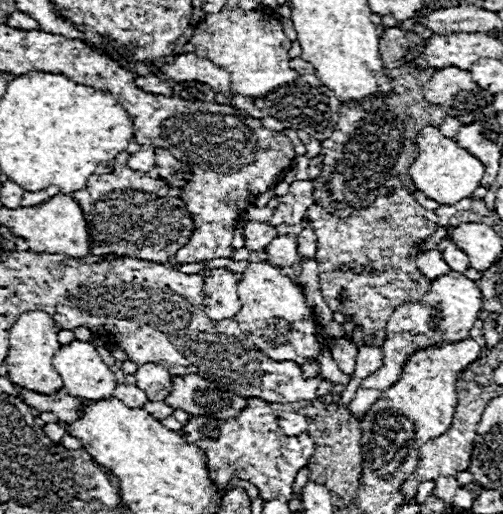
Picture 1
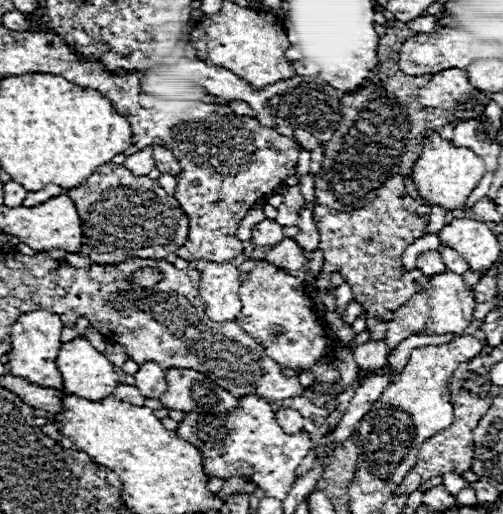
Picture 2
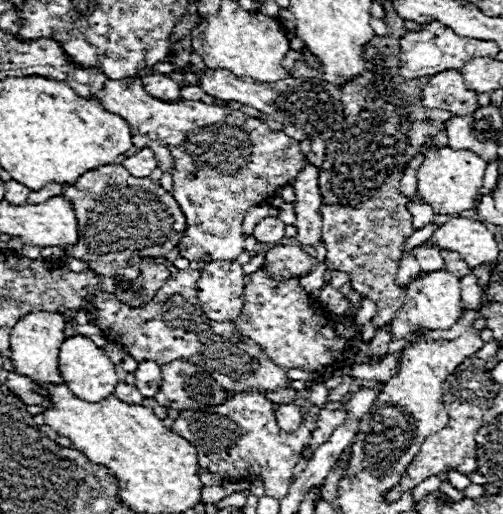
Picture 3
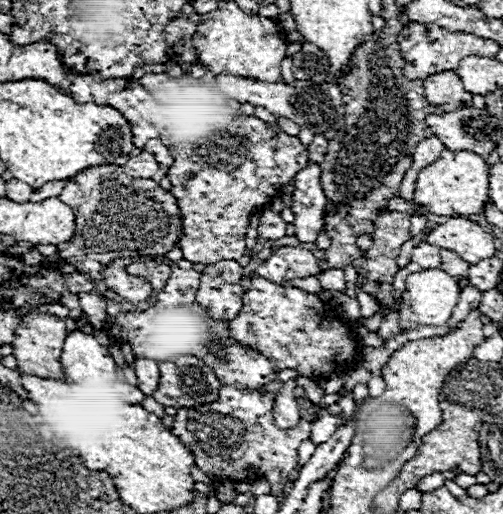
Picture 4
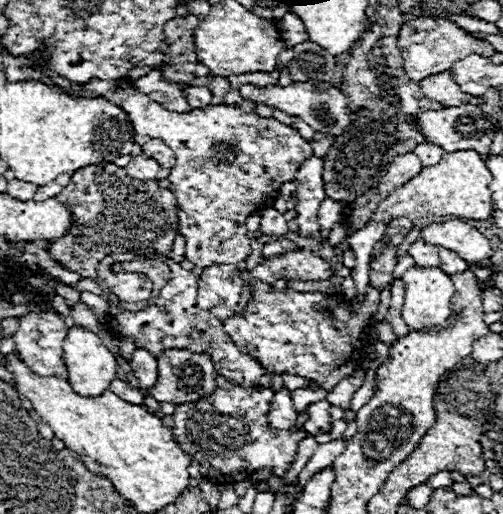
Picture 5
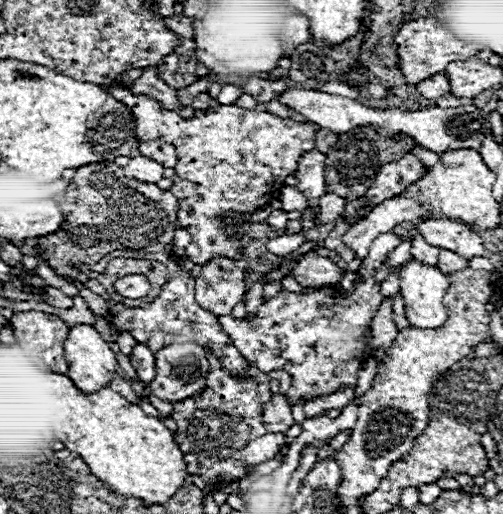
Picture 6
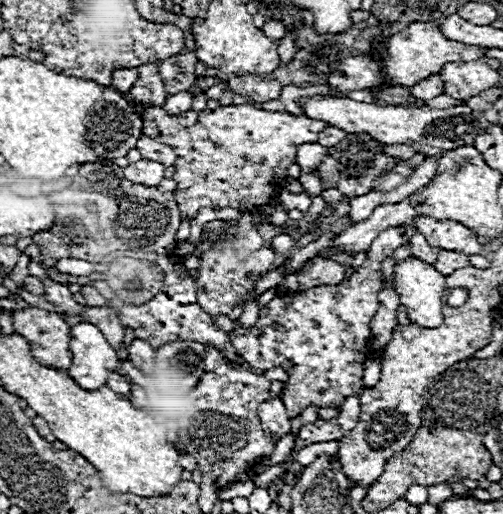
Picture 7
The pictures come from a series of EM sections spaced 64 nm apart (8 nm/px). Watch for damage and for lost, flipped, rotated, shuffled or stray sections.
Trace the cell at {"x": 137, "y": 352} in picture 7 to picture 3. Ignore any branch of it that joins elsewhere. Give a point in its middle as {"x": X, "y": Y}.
{"x": 149, "y": 378}

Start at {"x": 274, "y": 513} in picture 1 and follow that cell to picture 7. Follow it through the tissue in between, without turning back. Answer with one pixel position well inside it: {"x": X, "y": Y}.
{"x": 261, "y": 501}

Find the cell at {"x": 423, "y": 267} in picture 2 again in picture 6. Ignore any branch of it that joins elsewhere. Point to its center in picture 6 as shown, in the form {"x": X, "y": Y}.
{"x": 421, "y": 252}

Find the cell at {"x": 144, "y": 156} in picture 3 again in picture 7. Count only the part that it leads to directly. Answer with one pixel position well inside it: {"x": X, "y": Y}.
{"x": 146, "y": 172}

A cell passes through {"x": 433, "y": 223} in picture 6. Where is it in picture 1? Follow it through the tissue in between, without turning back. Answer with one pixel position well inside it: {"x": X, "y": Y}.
{"x": 483, "y": 245}

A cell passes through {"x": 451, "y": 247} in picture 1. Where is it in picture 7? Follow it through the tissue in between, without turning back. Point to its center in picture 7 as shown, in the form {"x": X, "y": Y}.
{"x": 448, "y": 262}

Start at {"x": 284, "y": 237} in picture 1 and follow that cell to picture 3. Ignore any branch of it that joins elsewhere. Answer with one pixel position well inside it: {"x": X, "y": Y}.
{"x": 285, "y": 262}

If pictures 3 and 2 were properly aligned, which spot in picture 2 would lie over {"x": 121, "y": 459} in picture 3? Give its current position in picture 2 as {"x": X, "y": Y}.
{"x": 121, "y": 459}

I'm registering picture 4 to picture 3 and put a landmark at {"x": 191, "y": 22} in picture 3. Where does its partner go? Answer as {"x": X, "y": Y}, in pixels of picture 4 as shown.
{"x": 191, "y": 22}

